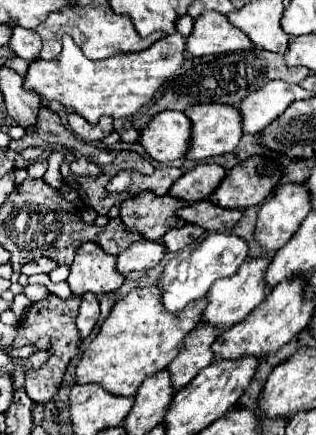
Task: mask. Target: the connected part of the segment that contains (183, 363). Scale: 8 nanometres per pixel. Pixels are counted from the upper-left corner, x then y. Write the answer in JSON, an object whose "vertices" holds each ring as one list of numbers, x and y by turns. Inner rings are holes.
{"vertices":[[198,324,198,328,194,328,184,338,184,348,166,368,174,390,182,390,190,380,196,378,200,368,206,368,212,364,214,354,210,350,210,344,216,340,216,336,218,336,218,330,206,324]]}

